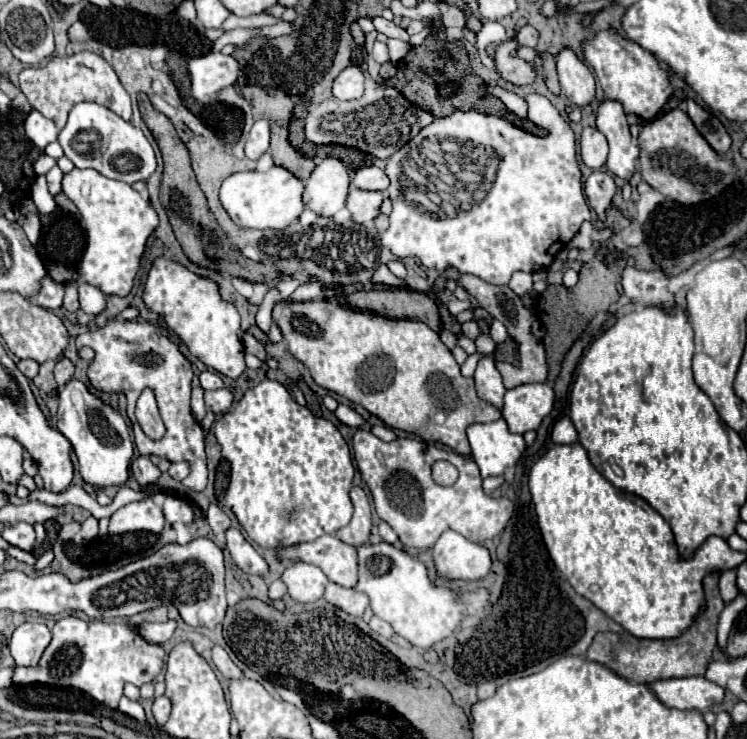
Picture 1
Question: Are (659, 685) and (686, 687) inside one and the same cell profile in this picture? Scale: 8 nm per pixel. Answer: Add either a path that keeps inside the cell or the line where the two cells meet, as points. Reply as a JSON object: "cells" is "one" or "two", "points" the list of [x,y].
{"cells":"one","points":[[679,682]]}

